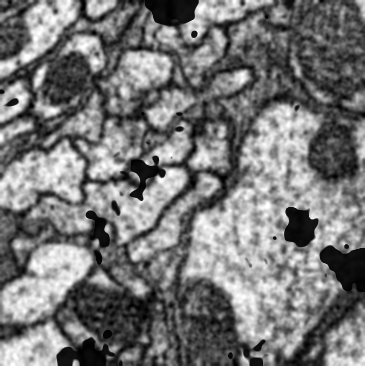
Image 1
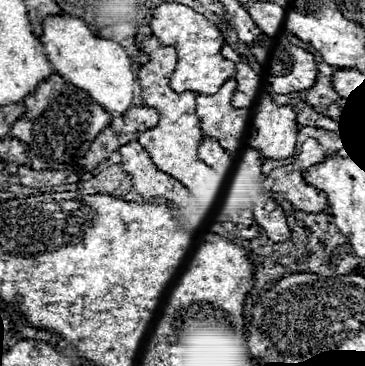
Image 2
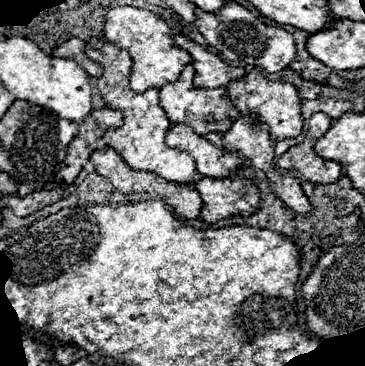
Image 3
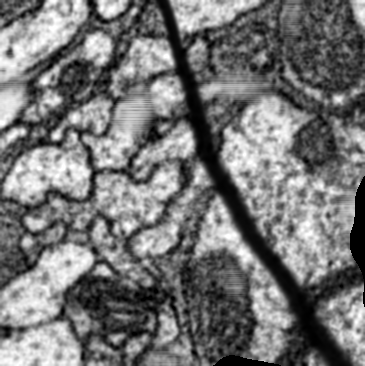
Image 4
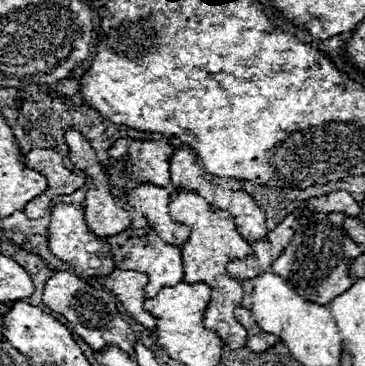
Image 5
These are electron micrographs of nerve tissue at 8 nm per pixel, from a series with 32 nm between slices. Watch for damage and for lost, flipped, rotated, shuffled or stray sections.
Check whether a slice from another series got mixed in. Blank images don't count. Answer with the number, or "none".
none

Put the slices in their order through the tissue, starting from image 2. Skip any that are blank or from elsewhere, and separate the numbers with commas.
2, 1, 3, 5, 4

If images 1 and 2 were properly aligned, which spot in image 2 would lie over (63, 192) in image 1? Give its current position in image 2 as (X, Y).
(179, 71)

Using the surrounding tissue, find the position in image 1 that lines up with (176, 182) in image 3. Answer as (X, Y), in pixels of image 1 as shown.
(180, 189)

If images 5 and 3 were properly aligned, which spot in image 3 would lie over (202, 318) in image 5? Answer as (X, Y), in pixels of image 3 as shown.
(131, 57)

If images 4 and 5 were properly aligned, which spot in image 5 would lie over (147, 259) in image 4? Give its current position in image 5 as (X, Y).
(268, 224)

